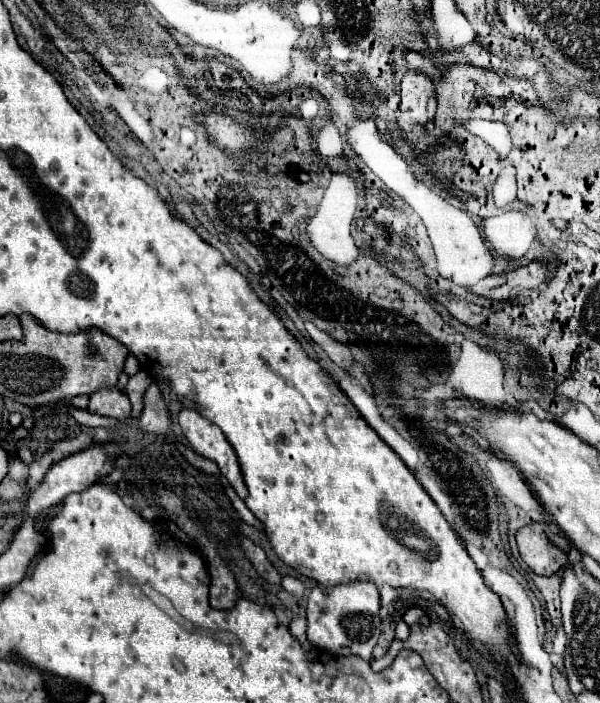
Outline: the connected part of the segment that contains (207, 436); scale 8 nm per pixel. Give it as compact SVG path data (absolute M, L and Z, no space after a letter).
M182 409L178 415L178 423L190 445L196 449L196 453L200 453L206 459L212 459L220 467L220 473L230 481L238 497L244 499L248 495L248 489L242 481L236 453L232 451L232 445L226 441L218 425L210 423L192 409Z

